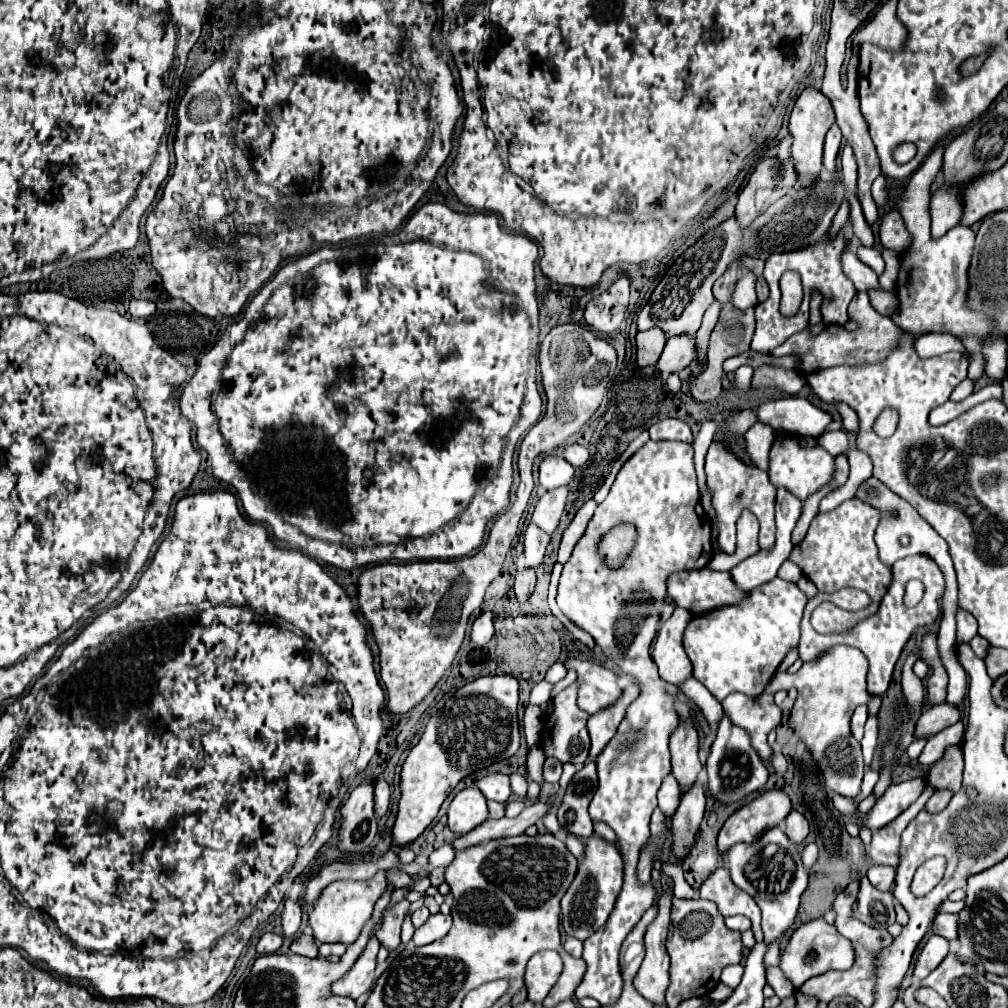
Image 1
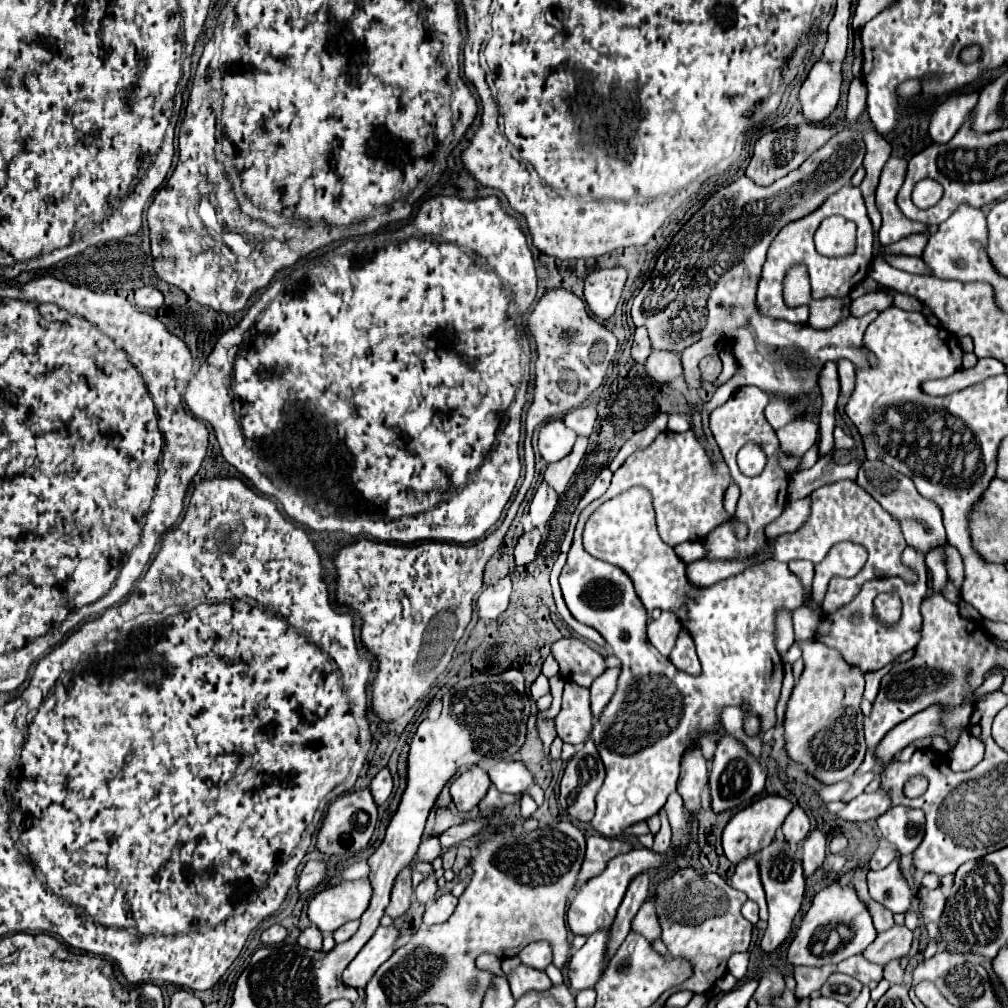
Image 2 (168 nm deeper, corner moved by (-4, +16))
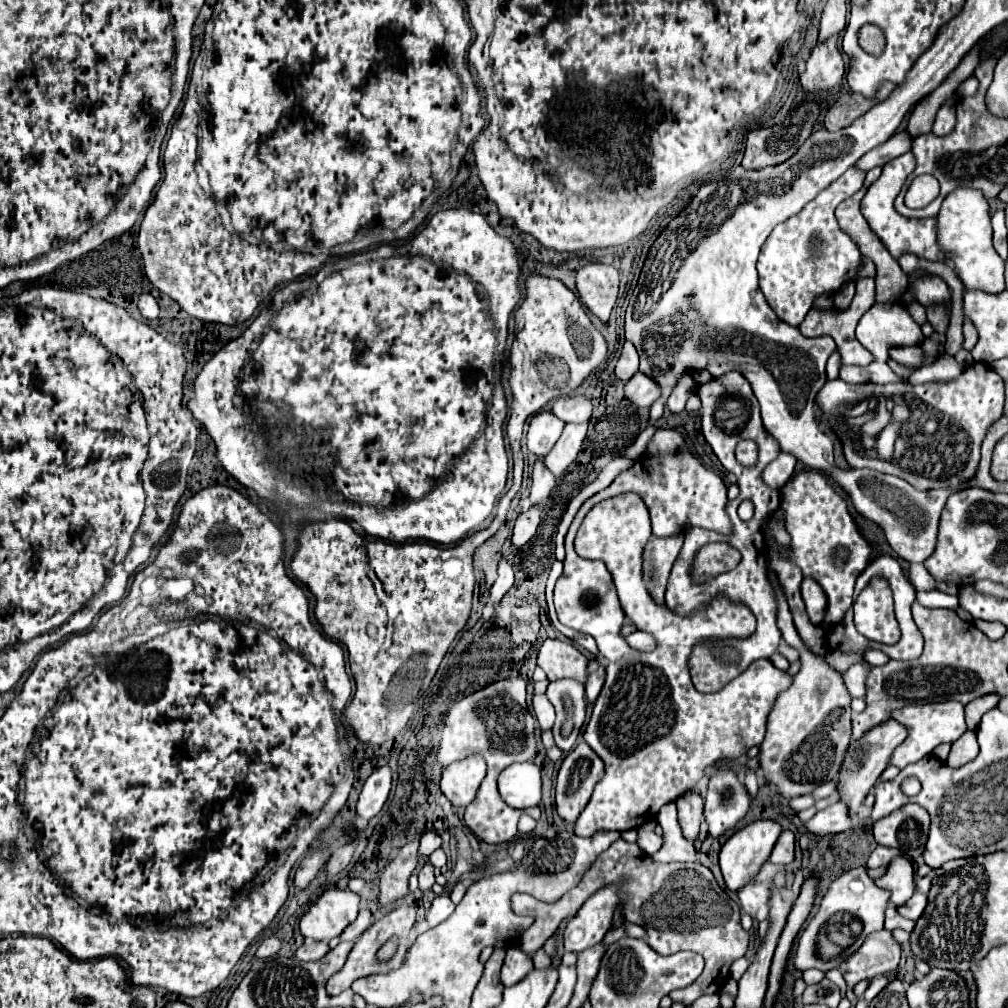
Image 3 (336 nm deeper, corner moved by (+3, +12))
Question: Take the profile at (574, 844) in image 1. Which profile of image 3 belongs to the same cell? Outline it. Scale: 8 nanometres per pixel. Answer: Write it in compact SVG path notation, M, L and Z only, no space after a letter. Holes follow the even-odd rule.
M625 840L613 842L583 874L579 884L563 894L553 904L545 904L535 900L529 894L513 896L513 912L521 916L533 916L535 922L521 936L517 948L523 952L539 950L549 936L555 934L561 920L571 918L577 908L599 888L605 884L621 886L621 908L627 922L635 922L647 930L647 942L657 954L673 954L681 950L699 952L705 958L705 970L695 980L695 984L683 990L671 991L671 1000L693 1004L703 994L717 994L727 978L729 966L733 960L745 956L749 946L749 932L741 928L739 922L739 904L731 900L723 888L719 888L711 870L701 864L653 864L651 856L641 852L637 844L629 844Z

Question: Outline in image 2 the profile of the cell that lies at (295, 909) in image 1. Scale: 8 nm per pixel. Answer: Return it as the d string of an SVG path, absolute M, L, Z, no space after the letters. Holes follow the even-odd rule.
M310 860L310 862L302 868L302 872L300 872L298 890L300 890L300 892L312 890L312 888L318 886L326 876L328 876L328 866L326 866L322 860Z

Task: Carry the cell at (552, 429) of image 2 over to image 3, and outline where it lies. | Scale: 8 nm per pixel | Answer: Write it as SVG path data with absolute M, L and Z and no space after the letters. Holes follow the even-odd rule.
M551 410L537 414L529 424L529 434L527 434L529 452L535 454L537 458L545 458L555 446L555 442L561 438L563 428L565 424L561 424L561 420L557 420L557 416L553 416Z

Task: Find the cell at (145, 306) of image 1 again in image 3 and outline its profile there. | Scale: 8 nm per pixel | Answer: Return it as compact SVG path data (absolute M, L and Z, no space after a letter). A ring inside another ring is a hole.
M141 294L139 298L139 312L143 314L143 318L157 318L159 314L159 306L157 306L157 300L151 296L151 294Z

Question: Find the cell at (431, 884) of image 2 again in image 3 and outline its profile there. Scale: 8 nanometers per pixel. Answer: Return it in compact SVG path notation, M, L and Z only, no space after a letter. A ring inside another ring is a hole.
M427 862L421 872L419 872L419 890L425 892L425 890L431 890L431 886L435 884L435 876L433 876L433 866Z

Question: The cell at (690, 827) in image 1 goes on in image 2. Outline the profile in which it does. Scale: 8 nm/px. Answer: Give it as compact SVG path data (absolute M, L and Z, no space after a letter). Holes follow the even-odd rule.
M646 900L642 904L642 908L638 910L638 914L632 920L632 932L642 934L646 940L654 940L660 936L660 922L658 916L654 912L654 904L650 900Z

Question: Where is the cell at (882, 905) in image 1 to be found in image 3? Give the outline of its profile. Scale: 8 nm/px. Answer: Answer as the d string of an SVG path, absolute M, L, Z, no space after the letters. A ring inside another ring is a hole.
M897 856L887 866L885 874L875 878L875 884L887 892L891 892L891 904L903 906L915 892L913 866L905 856Z

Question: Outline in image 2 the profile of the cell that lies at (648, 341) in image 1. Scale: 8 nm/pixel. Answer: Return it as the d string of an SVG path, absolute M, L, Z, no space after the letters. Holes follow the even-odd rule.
M636 328L630 356L632 356L634 362L644 364L646 358L648 358L648 354L650 354L650 338L648 338L648 332L646 332L646 328Z

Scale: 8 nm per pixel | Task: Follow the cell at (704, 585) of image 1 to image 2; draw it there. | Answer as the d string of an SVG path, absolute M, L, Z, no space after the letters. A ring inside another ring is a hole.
M682 542L674 550L676 550L678 558L682 562L686 562L686 564L696 562L696 560L702 560L704 554L706 554L706 550L704 550L704 546L700 542Z

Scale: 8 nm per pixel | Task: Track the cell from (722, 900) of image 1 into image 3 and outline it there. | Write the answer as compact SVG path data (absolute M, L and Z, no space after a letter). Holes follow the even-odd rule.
M765 862L757 876L753 876L751 882L747 882L743 888L737 890L737 896L741 900L741 908L755 920L767 918L767 900L769 900L769 884L775 884L775 876L781 872L781 866L775 866L771 862Z

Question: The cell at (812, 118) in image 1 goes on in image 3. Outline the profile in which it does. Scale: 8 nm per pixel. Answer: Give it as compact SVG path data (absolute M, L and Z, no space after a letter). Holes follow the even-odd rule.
M817 44L801 74L801 86L805 92L829 90L835 82L841 82L845 74L845 62L835 44Z

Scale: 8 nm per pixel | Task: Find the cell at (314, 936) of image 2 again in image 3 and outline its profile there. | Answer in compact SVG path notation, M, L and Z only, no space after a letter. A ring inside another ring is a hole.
M305 938L305 942L303 942L303 944L299 946L299 950L295 952L295 958L309 962L309 960L319 960L319 958L323 958L327 952L329 952L327 942L317 942L317 940Z

